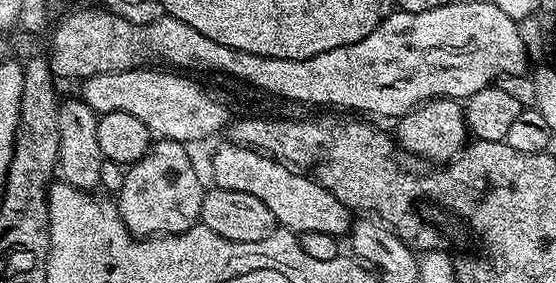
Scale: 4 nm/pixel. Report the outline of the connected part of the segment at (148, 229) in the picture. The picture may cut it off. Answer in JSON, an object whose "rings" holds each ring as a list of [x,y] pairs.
{"rings":[[[160,138],[153,141],[142,160],[123,171],[118,197],[120,219],[137,238],[181,234],[200,222],[206,186],[200,183],[200,174],[188,150],[185,143]]]}

